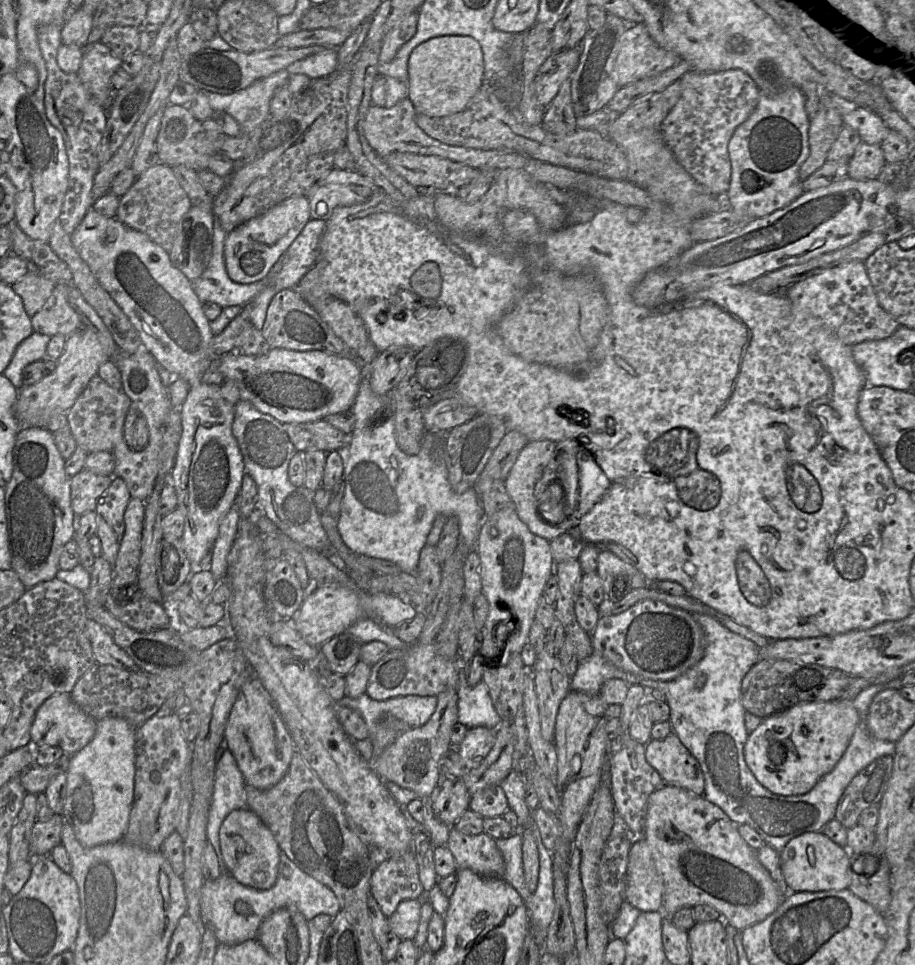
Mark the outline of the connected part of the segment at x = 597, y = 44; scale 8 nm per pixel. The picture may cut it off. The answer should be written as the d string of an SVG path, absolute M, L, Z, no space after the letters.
M607 13L604 25L589 30L581 41L581 54L577 67L569 77L571 100L576 118L590 115L604 108L620 89L617 84L615 63L621 46L621 38L630 24L614 14Z

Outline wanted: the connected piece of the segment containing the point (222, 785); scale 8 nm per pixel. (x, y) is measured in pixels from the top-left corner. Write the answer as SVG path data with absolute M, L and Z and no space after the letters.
M219 748L206 837L207 841L213 841L220 859L223 859L223 856L220 849L219 829L231 811L248 808L245 785L243 774L231 751Z

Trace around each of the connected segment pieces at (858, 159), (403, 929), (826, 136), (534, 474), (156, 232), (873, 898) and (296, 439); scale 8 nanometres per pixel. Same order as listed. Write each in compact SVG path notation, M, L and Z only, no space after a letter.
M861 142L849 160L848 177L860 181L877 179L885 164L881 145Z
M420 899L402 901L396 911L387 918L389 930L402 941L413 940L418 931L421 908Z
M821 106L818 112L810 119L810 153L800 167L799 178L801 181L807 180L829 161L829 151L844 126L842 113L836 108L827 106Z
M550 440L530 441L519 453L515 464L504 481L519 519L527 525L532 533L548 541L566 533L564 529L557 528L560 523L551 520L549 510L549 506L559 503L551 496L551 491L557 479L556 456L557 444L555 442Z
M158 163L139 175L131 188L120 198L116 218L127 227L146 234L169 253L180 221L191 206L191 200L181 187L172 168Z
M876 841L870 847L864 848L859 855L874 856L878 860L879 867L873 875L867 876L864 872L857 873L852 865L848 889L883 914L891 901L890 869L886 855Z
M324 420L282 425L295 450L301 454L307 450L337 452L348 441L347 435Z

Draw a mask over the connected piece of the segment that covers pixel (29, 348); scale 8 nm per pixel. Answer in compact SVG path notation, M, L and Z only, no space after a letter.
M34 331L16 348L13 357L4 370L3 375L8 378L16 389L24 387L22 372L30 363L46 358L47 344L51 337Z

